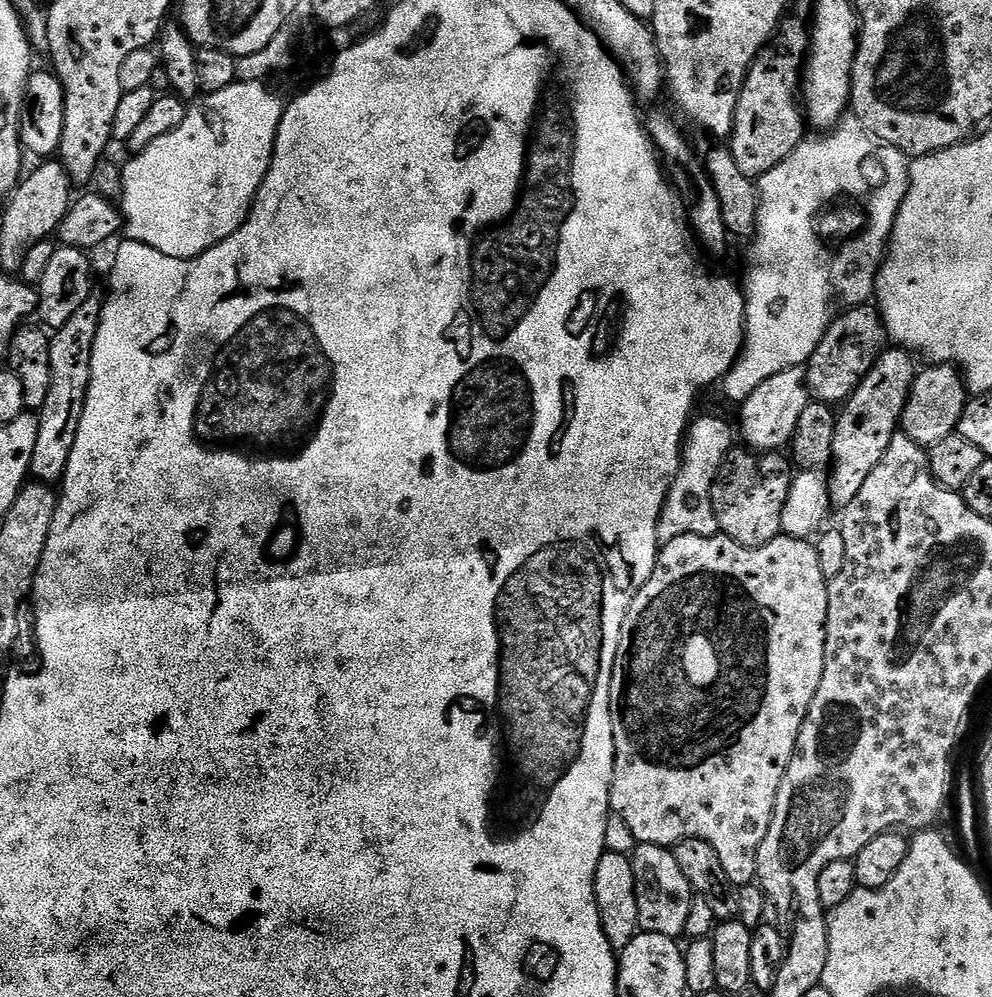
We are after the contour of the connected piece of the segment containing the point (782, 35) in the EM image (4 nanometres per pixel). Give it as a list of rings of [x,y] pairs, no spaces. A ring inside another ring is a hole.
[[[785,18],[748,67],[748,77],[738,94],[738,106],[734,114],[730,164],[742,170],[742,174],[753,182],[774,170],[778,162],[805,143],[806,116],[798,97],[802,92],[802,69],[809,43],[809,25],[805,21],[803,24],[800,20]]]

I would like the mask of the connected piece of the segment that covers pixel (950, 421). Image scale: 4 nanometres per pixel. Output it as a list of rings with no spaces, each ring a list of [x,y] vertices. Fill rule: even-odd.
[[[950,364],[924,367],[916,373],[916,381],[900,419],[900,428],[903,435],[927,450],[934,446],[934,442],[942,442],[942,438],[953,435],[959,429],[962,410],[968,405],[970,393],[959,368]]]

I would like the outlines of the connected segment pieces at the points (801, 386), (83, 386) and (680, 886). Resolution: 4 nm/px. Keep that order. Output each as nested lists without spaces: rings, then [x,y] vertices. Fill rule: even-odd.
[[[803,367],[782,370],[782,374],[766,378],[766,382],[762,382],[762,386],[758,386],[758,390],[743,401],[741,408],[744,409],[740,412],[743,443],[760,454],[787,449],[792,442],[794,426],[798,426],[798,418],[809,402],[808,377]]]
[[[93,294],[78,306],[74,318],[50,336],[50,394],[38,410],[38,442],[34,442],[34,454],[28,471],[33,481],[59,485],[64,479],[66,462],[70,462],[70,450],[74,450],[74,438],[78,438],[78,422],[82,422],[82,410],[86,406],[86,394],[90,386],[90,362],[94,338],[98,338],[98,326],[102,300]]]
[[[637,844],[636,851],[631,853],[634,866],[634,890],[638,898],[638,923],[641,932],[650,934],[662,934],[680,938],[686,930],[686,918],[690,914],[690,906],[694,899],[692,883],[682,874],[682,870],[676,861],[676,853],[672,848],[663,848],[657,844]]]

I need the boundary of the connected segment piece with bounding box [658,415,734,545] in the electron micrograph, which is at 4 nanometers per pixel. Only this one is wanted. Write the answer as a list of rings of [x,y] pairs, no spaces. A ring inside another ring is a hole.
[[[699,416],[691,421],[686,433],[680,469],[659,518],[658,538],[661,545],[674,542],[674,538],[682,538],[682,534],[715,536],[720,532],[718,518],[714,514],[712,491],[718,470],[734,447],[732,428],[716,416]]]

